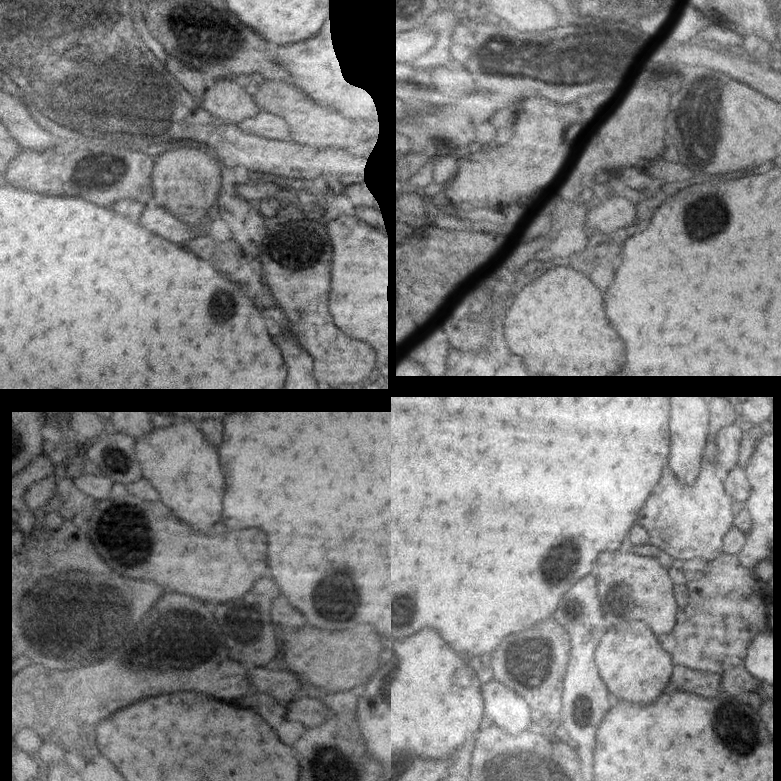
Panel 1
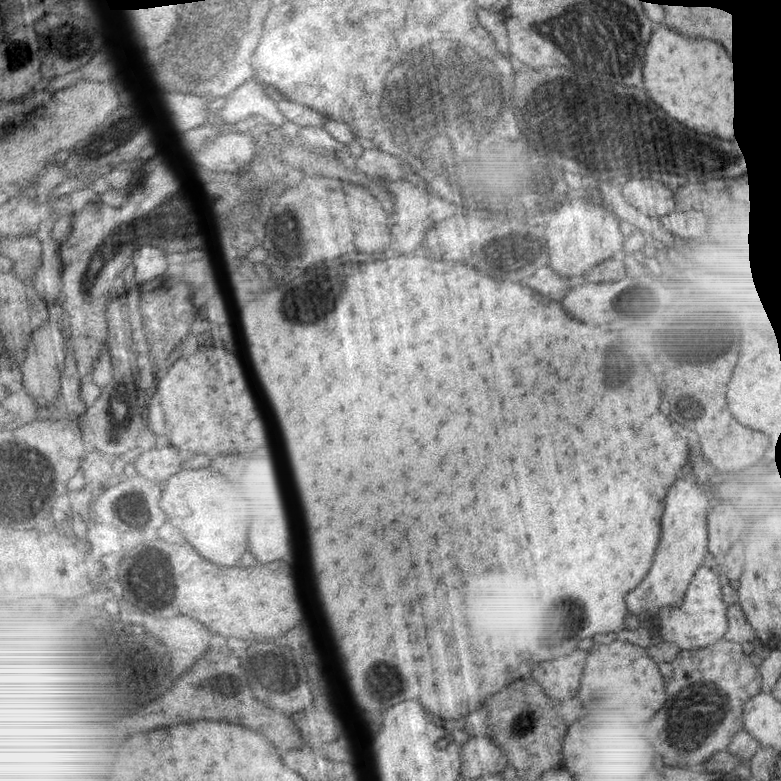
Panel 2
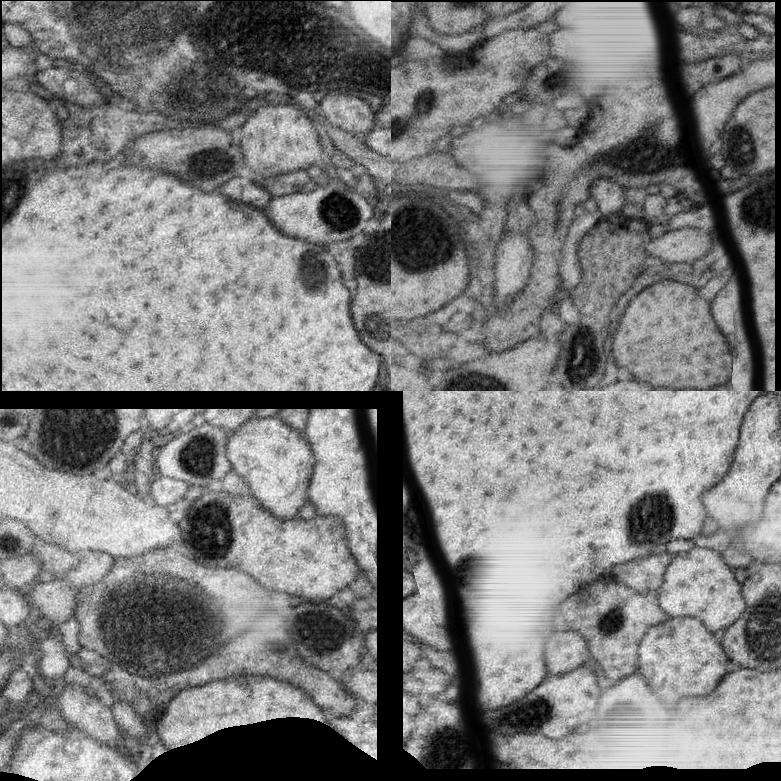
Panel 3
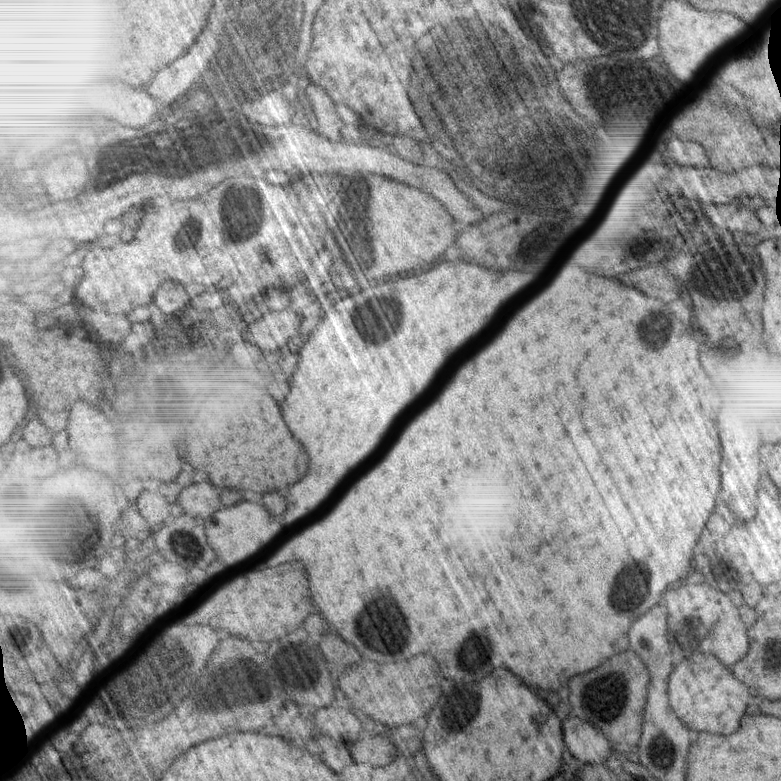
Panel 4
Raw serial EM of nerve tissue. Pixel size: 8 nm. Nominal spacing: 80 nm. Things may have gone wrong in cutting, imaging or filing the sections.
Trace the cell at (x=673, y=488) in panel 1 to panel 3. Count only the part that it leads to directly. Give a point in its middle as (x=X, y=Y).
(x=780, y=534)

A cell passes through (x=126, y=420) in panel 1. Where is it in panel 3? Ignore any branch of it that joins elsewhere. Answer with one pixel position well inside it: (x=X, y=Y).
(x=230, y=413)

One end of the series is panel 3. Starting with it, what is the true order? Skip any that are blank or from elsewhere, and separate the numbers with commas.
3, 2, 4, 1

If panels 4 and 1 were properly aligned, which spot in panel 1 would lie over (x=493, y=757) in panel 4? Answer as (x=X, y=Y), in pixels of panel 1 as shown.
(x=414, y=711)

